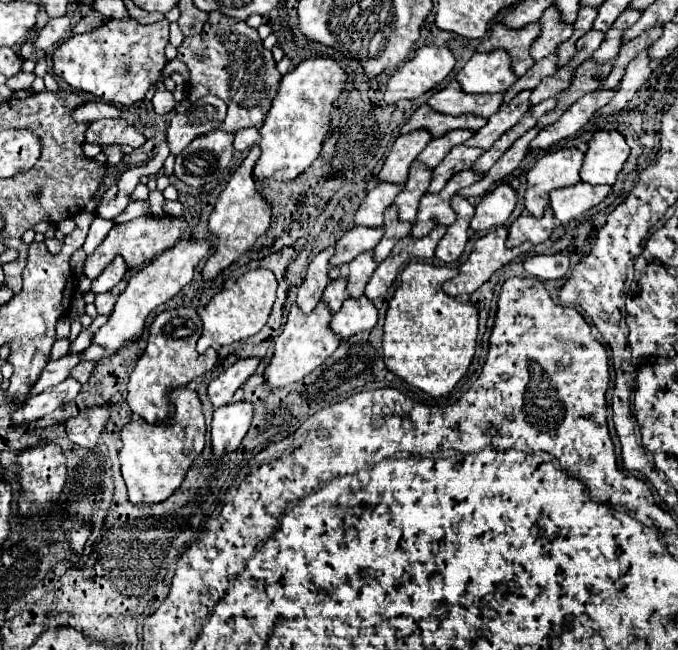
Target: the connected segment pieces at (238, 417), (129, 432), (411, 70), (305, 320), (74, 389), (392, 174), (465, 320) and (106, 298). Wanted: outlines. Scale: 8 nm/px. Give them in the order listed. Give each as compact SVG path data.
M247 401L229 403L225 407L215 409L211 423L213 457L225 457L227 453L233 453L241 445L251 425L251 417L253 407Z
M179 387L171 391L171 401L175 405L173 423L149 425L143 419L131 419L119 433L123 443L119 451L121 475L131 503L165 501L183 483L187 469L205 447L205 419L197 393Z
M421 47L415 57L401 65L387 83L385 103L417 99L441 83L453 69L455 59L447 47Z
M319 303L313 309L313 313L309 313L309 315L303 315L297 305L291 305L289 315L287 315L287 323L283 325L281 335L275 341L275 353L263 373L265 383L271 389L301 381L313 369L317 369L327 357L333 355L333 351L339 347L339 337L335 333L329 333L329 321L331 321L331 313L325 303Z
M67 377L63 383L29 399L21 409L17 409L17 413L11 415L11 425L23 427L27 423L33 423L33 421L45 417L47 413L53 413L63 403L73 401L73 397L77 397L79 389L81 389L81 383L75 381L73 377Z
M413 131L407 135L399 135L379 171L379 183L403 185L409 165L425 149L429 139L429 131Z
M417 261L409 263L385 315L383 357L387 369L431 397L451 393L467 373L475 355L477 309L471 303L461 303L445 295L441 289L445 279L457 273L459 271L453 267L435 267Z
M123 279L123 281L121 281L119 285L115 285L111 291L107 291L107 293L103 293L103 295L97 295L97 297L95 297L97 313L99 313L99 315L111 315L115 301L117 301L119 293L121 293L125 287L127 287L127 279Z

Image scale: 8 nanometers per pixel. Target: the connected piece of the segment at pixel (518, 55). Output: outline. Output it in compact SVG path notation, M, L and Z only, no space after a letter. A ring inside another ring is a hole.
M493 23L489 35L477 45L477 53L503 49L511 57L511 69L517 77L525 75L525 71L533 65L529 57L529 47L539 35L539 25L525 25L521 29L507 29L503 23Z

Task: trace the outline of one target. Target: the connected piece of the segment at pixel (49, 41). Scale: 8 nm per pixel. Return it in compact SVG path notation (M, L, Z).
M67 15L57 17L57 19L49 19L49 23L43 27L43 31L39 33L39 39L35 43L37 49L49 49L53 47L57 41L65 39L71 31L71 19Z

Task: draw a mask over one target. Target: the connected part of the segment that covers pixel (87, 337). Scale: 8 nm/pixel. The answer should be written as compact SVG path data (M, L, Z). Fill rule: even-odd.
M93 321L93 325L91 325L89 329L83 329L83 331L79 333L79 337L77 337L75 341L71 341L71 349L69 349L69 353L79 353L79 351L85 351L85 349L91 345L91 337L93 337L93 333L95 333L97 325L103 325L103 323Z

